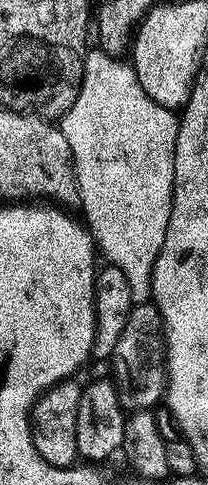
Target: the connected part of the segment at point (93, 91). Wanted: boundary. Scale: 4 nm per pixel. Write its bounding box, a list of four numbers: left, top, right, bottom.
[59,51,179,305]

